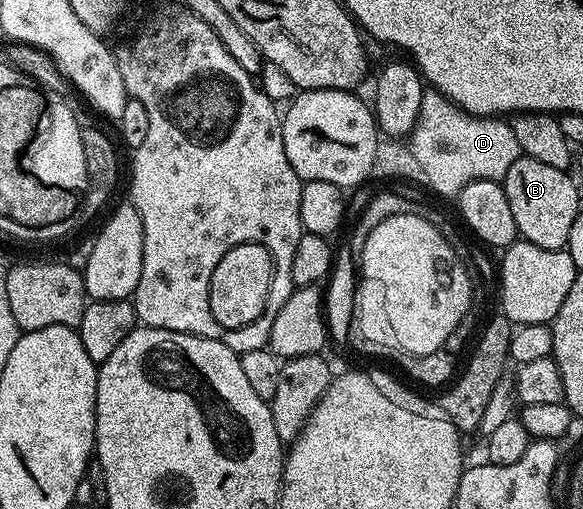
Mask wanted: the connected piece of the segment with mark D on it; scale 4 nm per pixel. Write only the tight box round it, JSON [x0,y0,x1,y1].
[409,90,522,196]

